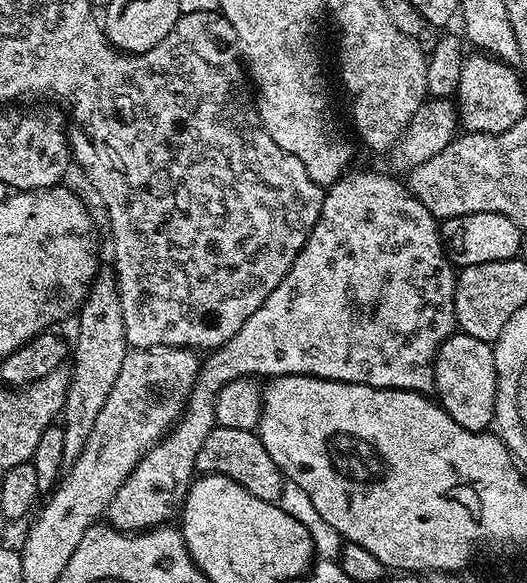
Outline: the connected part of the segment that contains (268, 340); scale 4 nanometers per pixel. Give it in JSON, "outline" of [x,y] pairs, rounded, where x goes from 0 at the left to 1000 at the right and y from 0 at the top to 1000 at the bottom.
{"outline":[[[687,292],[681,298],[670,298],[670,295],[651,298],[632,319],[613,331],[607,370],[592,391],[588,413],[577,419],[577,425],[569,425],[569,432],[562,439],[554,460],[546,460],[539,480],[531,480],[531,487],[512,503],[509,515],[501,515],[501,521],[493,521],[493,528],[486,528],[486,535],[478,535],[478,542],[471,542],[471,549],[463,549],[455,569],[448,569],[448,576],[440,576],[440,583],[433,583],[423,593],[400,599],[381,616],[376,643],[353,688],[353,700],[345,705],[345,715],[323,732],[321,744],[266,787],[254,808],[243,816],[243,823],[235,823],[235,830],[220,844],[220,851],[213,851],[209,870],[201,873],[199,880],[207,901],[231,911],[233,916],[266,916],[273,909],[296,909],[302,902],[317,901],[328,882],[332,887],[334,877],[345,868],[353,854],[353,842],[370,818],[372,780],[378,779],[395,741],[402,741],[408,734],[406,693],[414,684],[417,666],[425,666],[425,659],[433,659],[440,652],[491,645],[490,642],[505,642],[503,645],[514,647],[528,647],[533,642],[590,642],[596,648],[619,648],[626,655],[666,655],[670,662],[704,662],[723,669],[780,669],[791,676],[822,678],[824,614],[831,609],[835,590],[843,590],[843,583],[850,583],[865,566],[861,549],[863,475],[863,458],[846,441],[846,429],[839,424],[833,376],[825,374],[820,364],[812,364],[812,357],[805,357],[805,350],[795,340],[786,338],[769,310],[753,312],[751,307],[738,305],[732,298],[715,298],[710,292]]]}

